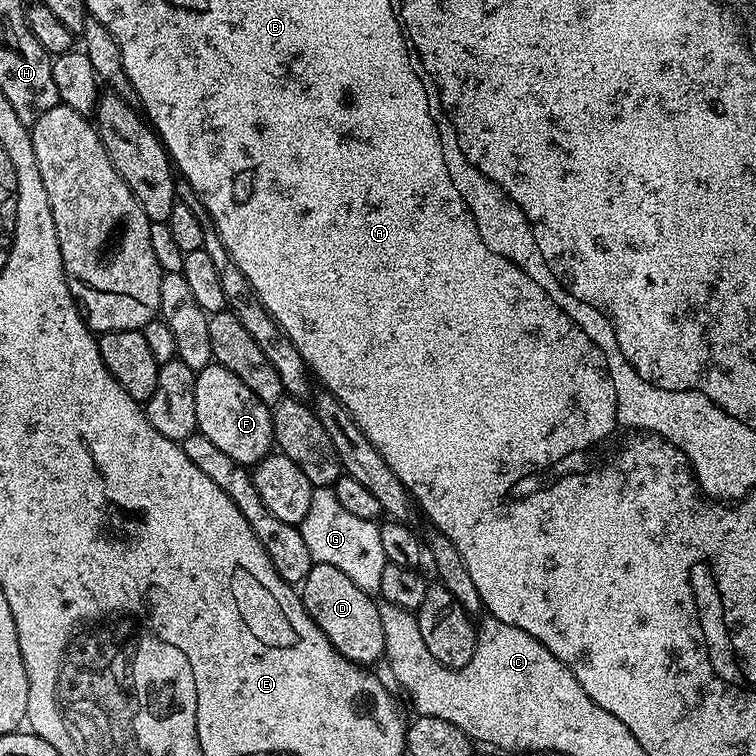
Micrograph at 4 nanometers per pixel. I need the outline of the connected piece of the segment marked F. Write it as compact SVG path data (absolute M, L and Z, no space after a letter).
M218 363L207 364L196 374L194 414L198 431L210 438L218 450L230 454L234 462L254 466L273 451L271 407L263 404L242 378Z

